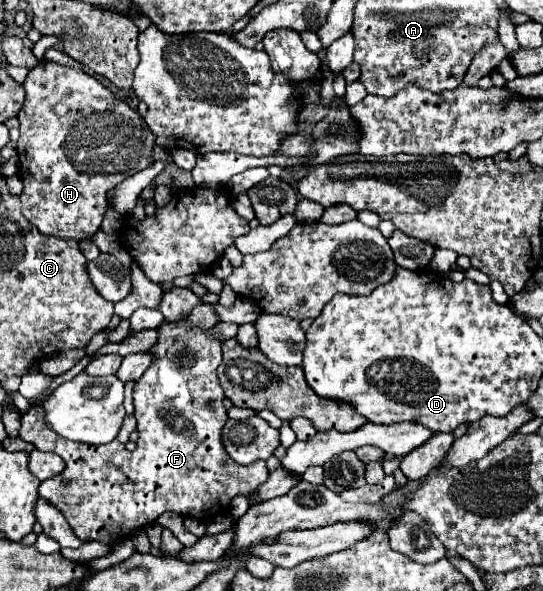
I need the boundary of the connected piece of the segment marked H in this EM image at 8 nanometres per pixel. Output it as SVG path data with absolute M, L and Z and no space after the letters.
M43 61L43 65L37 65L35 69L29 71L25 83L23 83L25 91L27 91L27 101L19 113L19 121L21 121L21 139L17 141L17 153L19 153L19 175L23 179L23 193L21 193L21 213L27 217L27 221L31 221L43 235L55 235L55 237L63 237L63 239L89 239L91 235L95 235L101 227L103 215L109 207L107 203L107 191L117 187L123 179L127 179L129 175L143 171L147 167L153 165L153 147L155 147L155 135L151 133L151 129L147 129L147 123L143 121L143 117L131 109L123 99L119 99L115 93L109 91L109 87L105 87L105 83L101 83L97 77L93 77L91 73L85 73L81 69L71 69L53 61Z

